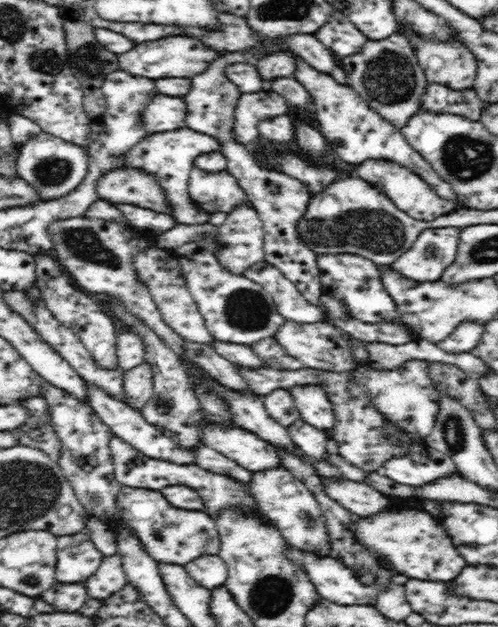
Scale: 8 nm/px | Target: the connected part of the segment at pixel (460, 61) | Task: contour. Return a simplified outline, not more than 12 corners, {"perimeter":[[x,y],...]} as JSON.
{"perimeter":[[405,30],[429,83],[471,89],[477,59],[463,41]]}

